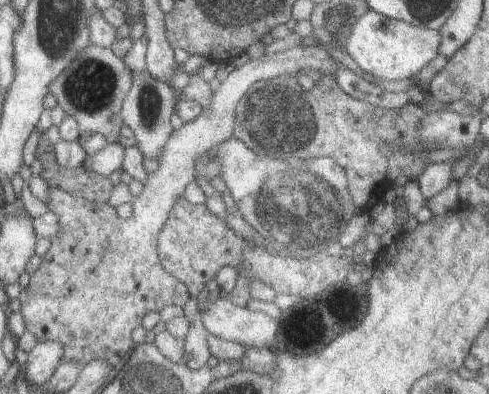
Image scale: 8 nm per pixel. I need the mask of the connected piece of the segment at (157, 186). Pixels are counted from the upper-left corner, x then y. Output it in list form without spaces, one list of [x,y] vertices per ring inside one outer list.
[[[297,45],[289,50],[263,54],[256,59],[249,59],[245,64],[232,68],[219,83],[207,108],[201,109],[201,114],[191,122],[184,122],[179,128],[172,129],[169,138],[161,149],[157,159],[157,168],[148,172],[142,182],[141,192],[131,198],[132,213],[129,218],[119,218],[113,207],[106,203],[94,203],[82,197],[74,197],[59,188],[49,187],[47,192],[47,208],[57,215],[57,234],[52,236],[47,252],[40,259],[38,268],[29,275],[27,286],[20,290],[19,314],[23,317],[24,326],[39,342],[51,341],[61,344],[61,361],[75,359],[81,366],[91,360],[103,360],[114,372],[126,360],[134,347],[131,341],[131,330],[141,324],[141,318],[147,312],[159,312],[164,306],[180,306],[186,308],[190,296],[184,284],[163,270],[157,256],[157,233],[167,218],[175,200],[180,197],[185,186],[194,178],[195,160],[211,150],[222,140],[232,136],[236,121],[236,104],[242,99],[247,89],[257,81],[275,78],[281,75],[297,75],[299,70],[317,70],[319,76],[331,78],[339,68],[339,63],[321,47],[315,45]]]

